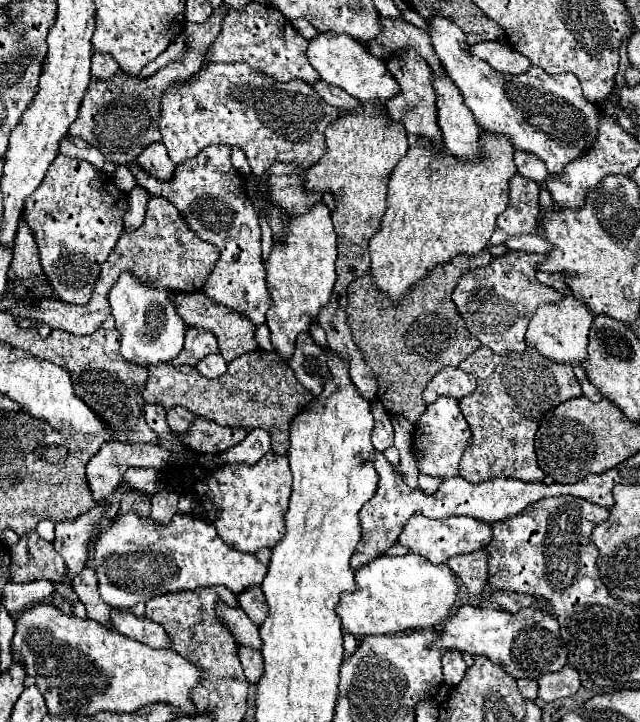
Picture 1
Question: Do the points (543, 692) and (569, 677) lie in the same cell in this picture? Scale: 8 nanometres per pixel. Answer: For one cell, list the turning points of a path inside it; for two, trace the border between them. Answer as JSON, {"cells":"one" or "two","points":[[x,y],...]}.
{"cells":"one","points":[[555,681]]}

